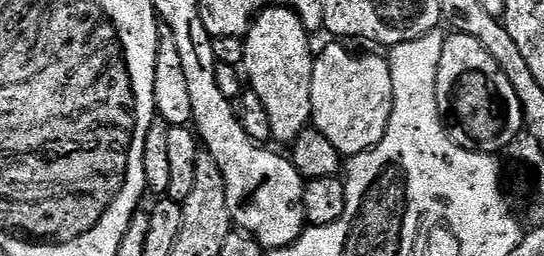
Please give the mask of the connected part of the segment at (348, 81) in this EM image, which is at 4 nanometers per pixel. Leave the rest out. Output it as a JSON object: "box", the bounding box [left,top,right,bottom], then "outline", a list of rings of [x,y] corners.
{"box":[311,42,393,158],"outline":[[[331,42],[323,53],[315,56],[313,66],[313,82],[311,83],[311,124],[337,150],[347,158],[359,155],[360,152],[370,152],[375,145],[381,142],[385,130],[389,126],[389,118],[393,110],[393,78],[386,59],[379,56],[358,56],[347,48],[342,48],[342,43]]]}

